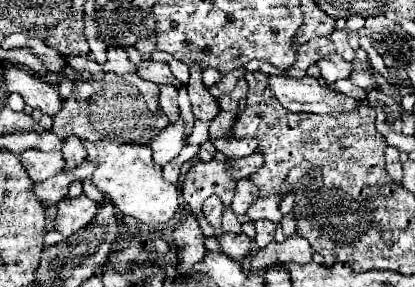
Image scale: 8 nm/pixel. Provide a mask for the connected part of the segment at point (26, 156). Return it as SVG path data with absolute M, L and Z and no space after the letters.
M26 150L20 154L20 162L26 168L28 176L34 182L42 182L64 168L62 152L42 152L42 150Z

